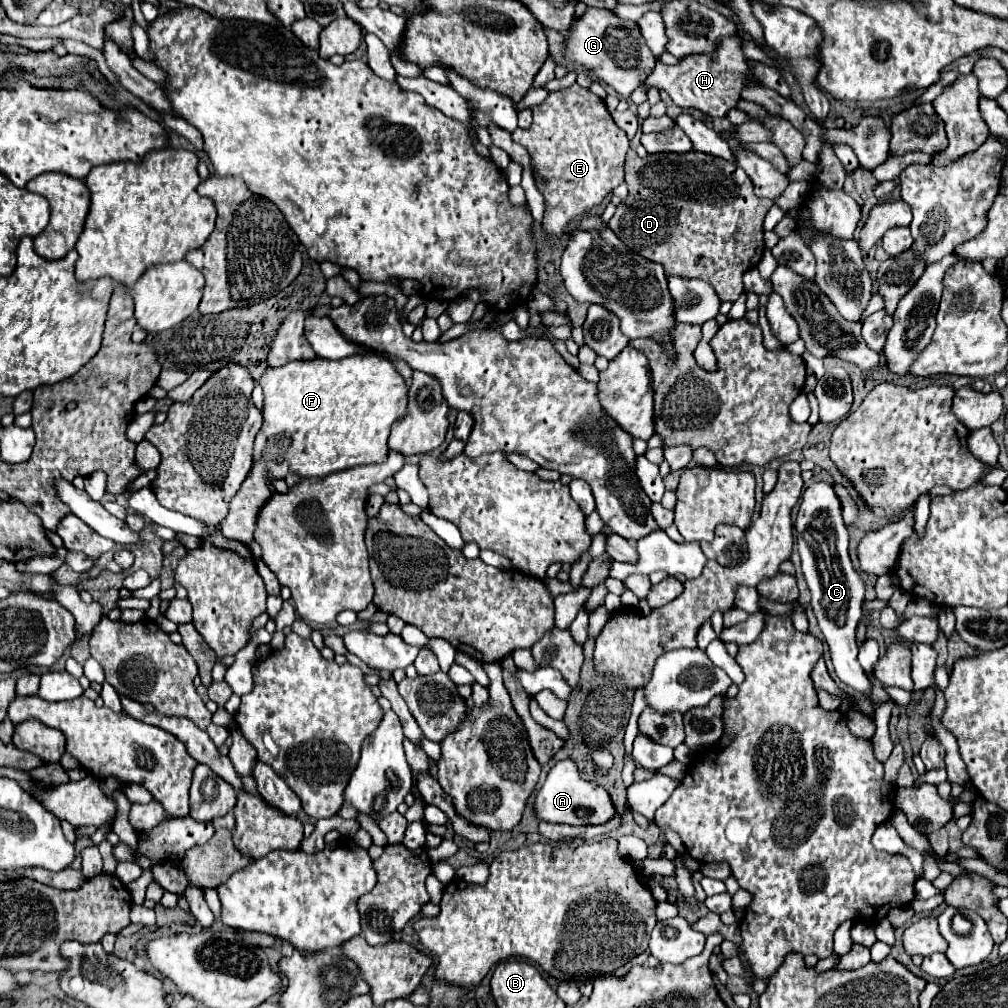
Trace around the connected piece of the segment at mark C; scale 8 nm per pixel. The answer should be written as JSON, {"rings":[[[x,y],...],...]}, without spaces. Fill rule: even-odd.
{"rings":[[[831,481],[811,483],[801,497],[799,515],[795,521],[797,549],[803,563],[803,575],[811,591],[811,607],[829,643],[835,673],[845,685],[869,697],[873,683],[869,681],[869,677],[865,675],[865,671],[861,669],[857,661],[857,643],[855,643],[855,631],[861,619],[865,583],[859,579],[859,573],[851,565],[851,559],[847,553],[849,535],[847,535],[841,513],[843,509],[835,493],[835,483]]]}

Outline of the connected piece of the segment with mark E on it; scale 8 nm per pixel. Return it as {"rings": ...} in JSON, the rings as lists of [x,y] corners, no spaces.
{"rings":[[[577,83],[565,91],[549,93],[549,97],[533,107],[533,123],[529,129],[515,129],[513,141],[523,145],[531,157],[531,171],[539,193],[545,197],[545,213],[541,229],[549,235],[547,245],[561,243],[569,223],[589,209],[597,207],[623,179],[623,163],[629,139],[609,115],[603,99]]]}

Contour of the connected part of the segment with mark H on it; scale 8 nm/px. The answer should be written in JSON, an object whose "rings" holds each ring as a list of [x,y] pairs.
{"rings":[[[735,35],[735,39],[725,39],[719,45],[715,59],[707,59],[707,55],[691,55],[691,59],[681,59],[679,65],[663,65],[657,61],[653,73],[632,92],[630,97],[634,104],[640,105],[647,100],[647,88],[654,86],[665,89],[673,103],[683,109],[699,109],[707,115],[725,117],[725,113],[739,101],[745,73],[749,73],[747,57],[741,53],[741,37]]]}

